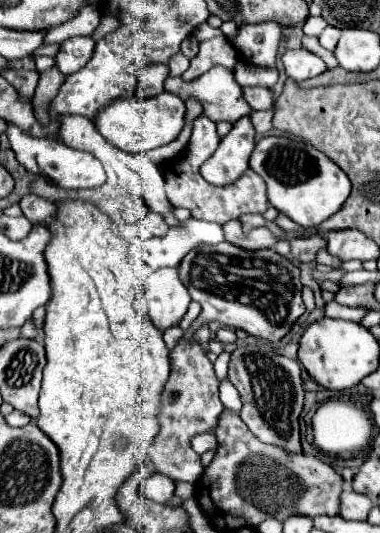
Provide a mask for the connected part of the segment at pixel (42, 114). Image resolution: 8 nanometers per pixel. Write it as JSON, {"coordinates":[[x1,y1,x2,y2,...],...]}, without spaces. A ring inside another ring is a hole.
{"coordinates":[[54,66,46,72,40,74,40,82,38,82,38,88,36,88,36,94,32,98,32,104,34,104,34,116,40,120,40,124,50,124,50,116,48,116,48,106,50,106,50,100,52,96,58,94,60,86,64,84,64,76,60,74,60,70]]}

